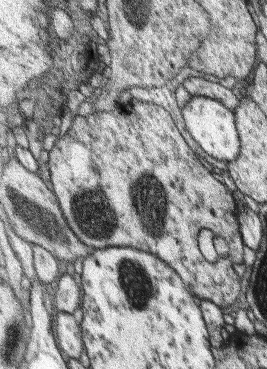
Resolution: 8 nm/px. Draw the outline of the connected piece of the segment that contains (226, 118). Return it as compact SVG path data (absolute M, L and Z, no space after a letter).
M194 96L181 111L189 134L208 155L226 162L236 160L241 155L243 142L238 132L237 116L222 101Z

